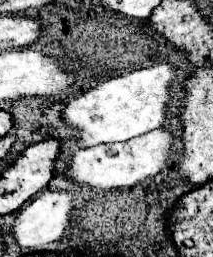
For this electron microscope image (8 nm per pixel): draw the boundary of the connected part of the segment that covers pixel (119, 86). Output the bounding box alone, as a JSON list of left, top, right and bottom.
[61,62,175,148]

